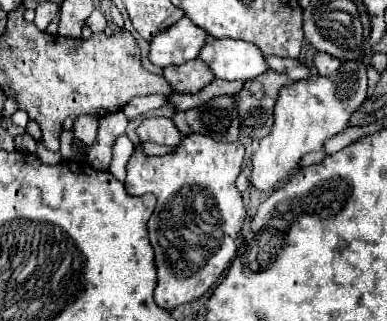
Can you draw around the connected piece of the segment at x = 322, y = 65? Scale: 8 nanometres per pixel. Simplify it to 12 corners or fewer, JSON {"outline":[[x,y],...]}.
{"outline":[[318,51],[314,65],[320,75],[332,75],[340,59]]}

